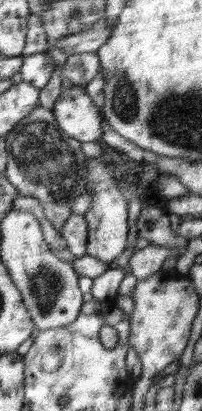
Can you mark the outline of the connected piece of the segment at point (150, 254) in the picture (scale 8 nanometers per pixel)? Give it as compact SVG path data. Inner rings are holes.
M142 243L132 254L126 269L138 280L145 280L162 269L163 262L169 256L179 257L178 249Z

